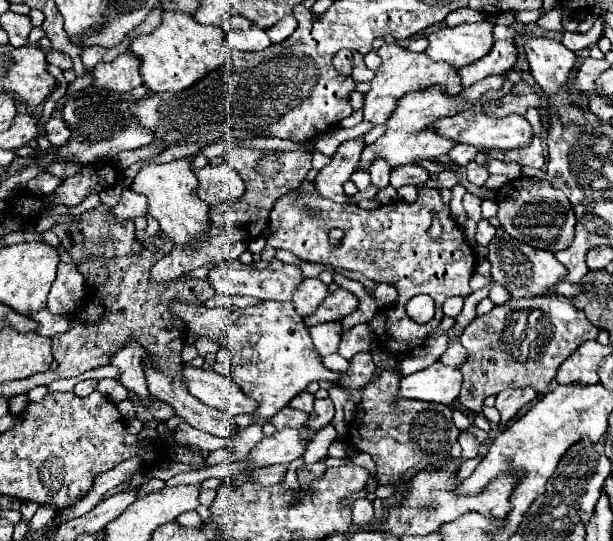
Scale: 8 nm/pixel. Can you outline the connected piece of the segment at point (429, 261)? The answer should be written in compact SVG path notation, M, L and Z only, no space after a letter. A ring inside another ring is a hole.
M305 180L297 190L285 194L281 200L277 200L277 204L271 210L271 220L269 226L275 228L275 234L271 238L267 238L267 244L273 248L285 248L291 250L297 258L305 260L305 262L321 262L321 264L329 264L329 266L339 266L339 268L347 268L347 270L359 270L363 276L375 280L375 282L385 282L397 288L399 292L399 300L393 308L385 308L379 312L379 316L375 316L369 326L375 330L379 344L391 352L411 352L413 348L421 346L425 342L425 338L439 326L439 322L443 320L443 302L449 296L461 296L467 298L469 294L473 294L473 290L469 288L469 278L475 272L475 252L473 248L465 242L461 228L455 224L455 220L449 214L449 208L443 204L441 194L437 190L427 188L425 184L417 186L417 200L413 204L403 202L403 200L395 200L391 204L385 204L381 208L373 208L373 210L363 210L357 204L337 204L331 202L327 198L321 198L317 188L313 186L315 180ZM433 216L439 218L441 222L441 238L433 240L427 232L429 232L429 222L433 220ZM331 228L341 228L345 230L345 238L341 246L331 246L327 240L327 232ZM417 294L427 294L435 300L435 318L427 324L417 324L413 322L407 312L405 312L405 304L417 296Z

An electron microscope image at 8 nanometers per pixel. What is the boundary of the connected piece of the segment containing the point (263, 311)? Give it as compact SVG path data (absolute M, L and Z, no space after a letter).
M175 302L173 314L181 316L189 322L189 330L197 334L197 338L213 338L213 342L221 344L231 352L231 370L233 380L249 394L261 402L257 408L255 422L247 428L241 429L235 440L231 442L233 453L227 462L243 460L247 457L249 446L255 446L263 438L263 422L271 420L281 408L285 408L299 392L303 392L311 382L327 380L345 390L361 390L373 378L375 364L369 352L355 354L349 362L347 372L333 372L323 366L321 356L317 354L309 328L305 326L303 318L295 312L293 302L259 302L247 308L215 308L209 310L205 306L185 306L183 302Z

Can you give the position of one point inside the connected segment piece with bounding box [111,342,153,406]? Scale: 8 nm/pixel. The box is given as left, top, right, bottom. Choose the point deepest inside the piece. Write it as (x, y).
(128, 359)

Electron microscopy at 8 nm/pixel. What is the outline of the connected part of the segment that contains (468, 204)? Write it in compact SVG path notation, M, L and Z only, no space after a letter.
M465 194L463 196L463 206L467 210L467 216L473 220L473 222L479 222L481 220L481 198L473 196L473 194Z

